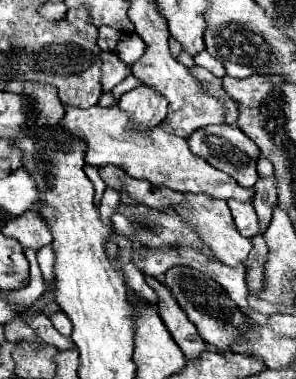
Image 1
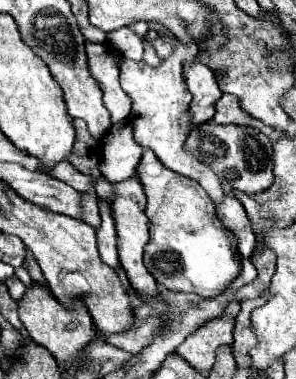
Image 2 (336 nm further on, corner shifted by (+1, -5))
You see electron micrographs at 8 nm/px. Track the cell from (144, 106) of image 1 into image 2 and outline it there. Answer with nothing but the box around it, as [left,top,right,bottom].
[136,149,240,297]

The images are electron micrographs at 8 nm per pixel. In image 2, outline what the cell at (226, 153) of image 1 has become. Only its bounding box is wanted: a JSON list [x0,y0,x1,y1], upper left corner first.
[184,123,274,195]

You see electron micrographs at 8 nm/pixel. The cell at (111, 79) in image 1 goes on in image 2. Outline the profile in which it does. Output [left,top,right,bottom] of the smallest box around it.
[120,39,224,205]

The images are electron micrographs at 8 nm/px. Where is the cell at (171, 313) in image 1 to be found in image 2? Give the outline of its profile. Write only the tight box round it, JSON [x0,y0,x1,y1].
[110,175,156,299]

